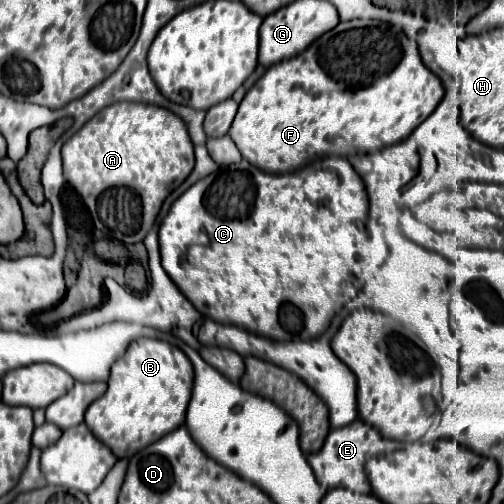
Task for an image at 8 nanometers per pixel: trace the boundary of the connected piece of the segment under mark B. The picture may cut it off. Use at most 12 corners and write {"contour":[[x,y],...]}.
{"contour":[[138,338],[84,424],[130,458],[184,424],[194,368]]}

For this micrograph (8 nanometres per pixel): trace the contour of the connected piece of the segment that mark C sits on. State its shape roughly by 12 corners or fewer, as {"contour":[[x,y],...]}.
{"contour":[[346,158],[242,160],[160,226],[194,308],[310,340],[368,244]]}

